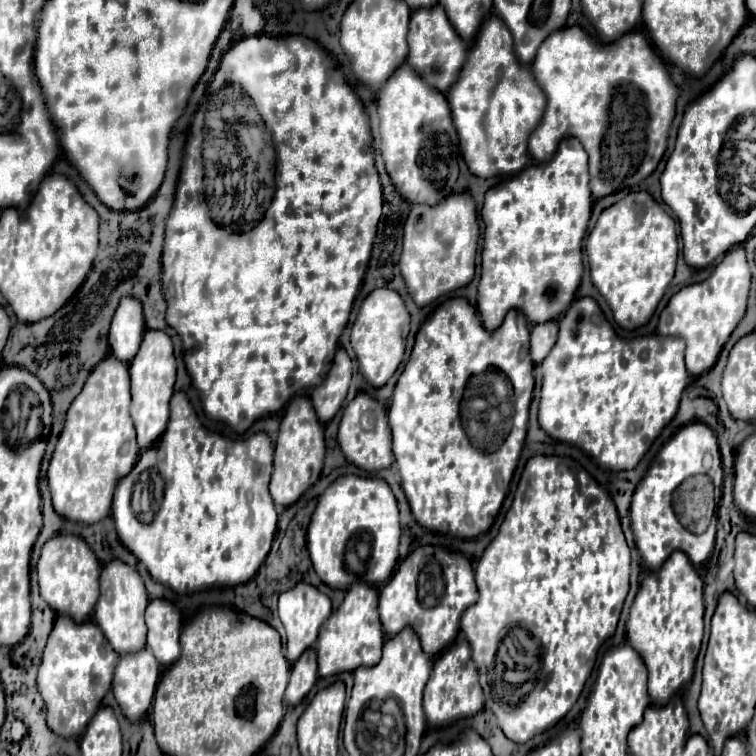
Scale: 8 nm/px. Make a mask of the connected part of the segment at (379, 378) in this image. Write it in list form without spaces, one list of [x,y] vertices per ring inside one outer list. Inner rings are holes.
[[[374,289],[362,303],[356,323],[352,327],[350,345],[358,359],[358,369],[366,377],[366,381],[380,389],[388,383],[388,379],[396,373],[398,365],[404,359],[406,337],[410,329],[410,315],[404,307],[402,297],[390,289]]]

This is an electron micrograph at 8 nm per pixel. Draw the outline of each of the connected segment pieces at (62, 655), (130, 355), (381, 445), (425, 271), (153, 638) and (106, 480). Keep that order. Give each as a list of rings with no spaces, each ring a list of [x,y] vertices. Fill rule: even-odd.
[[[66,615],[56,619],[38,673],[38,691],[46,703],[46,721],[56,735],[76,739],[84,735],[88,721],[100,709],[102,699],[112,685],[116,663],[118,655],[108,647],[108,641],[94,621],[78,625]]]
[[[122,299],[110,327],[110,347],[112,355],[122,363],[132,363],[136,357],[146,325],[142,315],[142,303],[138,299]]]
[[[358,393],[352,403],[344,409],[340,429],[338,429],[338,445],[344,457],[364,471],[380,471],[388,469],[394,463],[392,455],[392,433],[386,419],[386,409],[382,403],[374,401],[366,393]]]
[[[468,193],[448,195],[440,207],[412,207],[404,225],[400,271],[406,281],[408,295],[420,309],[472,281],[478,235],[476,203]]]
[[[154,599],[146,609],[148,643],[146,647],[154,653],[162,667],[170,667],[180,657],[180,631],[182,617],[178,609],[164,599]]]
[[[110,355],[96,365],[96,371],[92,371],[88,377],[84,391],[68,409],[64,431],[60,433],[48,467],[52,503],[60,517],[84,525],[96,525],[110,515],[118,481],[132,471],[140,457],[140,447],[136,443],[136,431],[128,407],[128,367],[120,367],[120,363],[116,363],[116,359]]]

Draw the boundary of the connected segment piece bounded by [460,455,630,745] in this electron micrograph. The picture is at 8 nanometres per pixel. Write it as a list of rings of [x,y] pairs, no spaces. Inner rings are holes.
[[[536,455],[532,457],[528,463],[526,463],[526,469],[520,477],[520,483],[518,483],[518,489],[516,489],[516,503],[512,503],[510,511],[506,513],[506,519],[496,535],[496,539],[486,547],[484,555],[480,557],[480,561],[476,563],[476,585],[478,585],[478,593],[480,593],[480,599],[468,607],[462,615],[462,631],[470,643],[470,649],[472,649],[472,661],[476,663],[478,667],[478,675],[480,675],[480,685],[484,689],[484,695],[486,699],[486,705],[492,709],[492,713],[496,715],[496,721],[500,725],[500,729],[504,731],[504,735],[514,741],[514,743],[526,743],[530,741],[534,735],[540,735],[544,733],[546,729],[554,727],[572,707],[574,703],[578,701],[582,689],[584,689],[584,683],[586,679],[590,677],[592,673],[592,667],[594,667],[594,661],[596,661],[596,653],[600,649],[600,645],[614,635],[616,631],[616,625],[618,625],[618,619],[620,619],[620,613],[622,613],[622,605],[624,605],[624,599],[630,591],[630,549],[626,545],[626,539],[624,539],[624,533],[622,533],[622,527],[620,527],[620,519],[618,519],[618,513],[616,513],[616,507],[610,499],[610,495],[604,491],[604,487],[600,487],[576,461],[572,461],[570,457],[544,457],[544,455]],[[514,625],[520,625],[522,629],[528,631],[528,635],[532,637],[532,641],[540,641],[540,665],[542,665],[542,673],[536,675],[534,683],[532,683],[532,691],[522,697],[522,703],[504,703],[502,697],[496,699],[494,697],[494,689],[492,689],[492,677],[494,677],[494,669],[496,669],[496,653],[498,653],[498,647],[502,643],[502,639],[508,635],[508,631],[514,627]]]

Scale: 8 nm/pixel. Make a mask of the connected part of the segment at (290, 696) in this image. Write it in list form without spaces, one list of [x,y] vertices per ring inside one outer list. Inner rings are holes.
[[[308,649],[294,665],[292,665],[292,675],[286,687],[286,703],[288,705],[298,705],[314,687],[316,683],[316,651]]]

